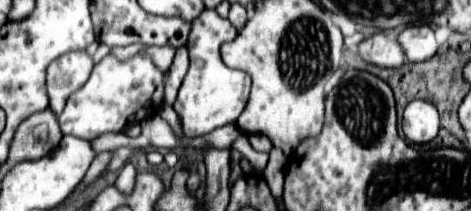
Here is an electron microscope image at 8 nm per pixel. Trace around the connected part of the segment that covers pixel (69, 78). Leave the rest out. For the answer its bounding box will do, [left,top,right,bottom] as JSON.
[47,51,93,115]

